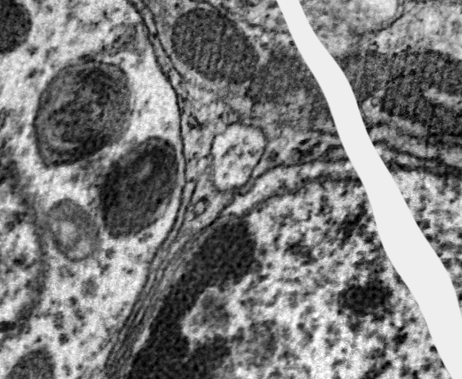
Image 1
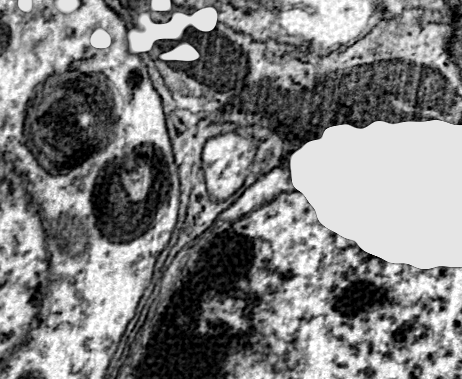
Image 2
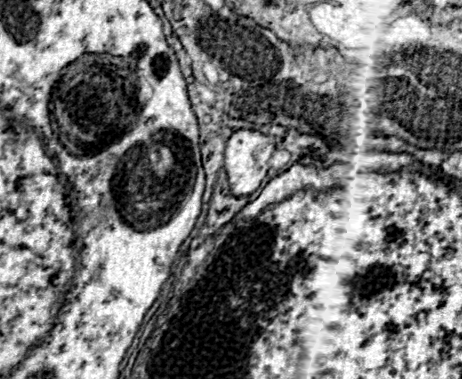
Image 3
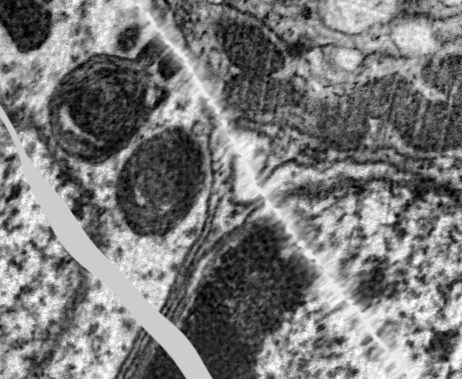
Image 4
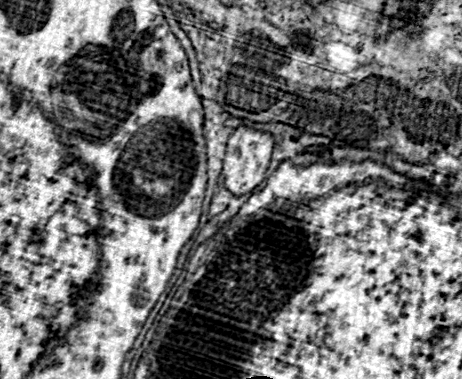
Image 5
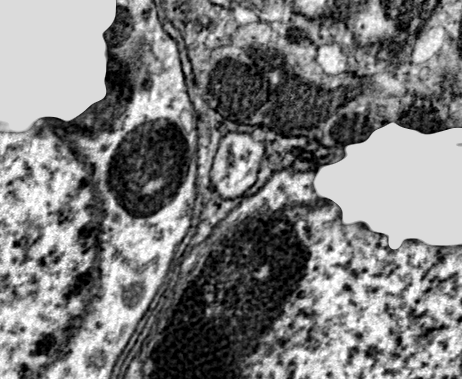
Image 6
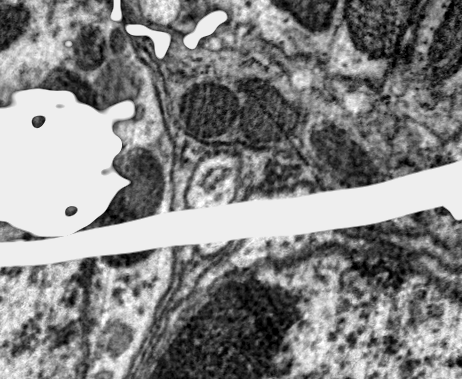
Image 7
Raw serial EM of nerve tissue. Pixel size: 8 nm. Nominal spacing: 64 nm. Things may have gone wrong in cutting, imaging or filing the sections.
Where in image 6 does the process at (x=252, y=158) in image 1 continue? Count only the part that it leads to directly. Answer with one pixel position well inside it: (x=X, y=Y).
(x=238, y=162)

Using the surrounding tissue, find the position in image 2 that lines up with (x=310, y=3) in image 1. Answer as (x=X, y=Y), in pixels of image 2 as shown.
(x=278, y=14)

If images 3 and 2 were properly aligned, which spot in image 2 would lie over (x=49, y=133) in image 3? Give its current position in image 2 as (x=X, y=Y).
(x=26, y=151)

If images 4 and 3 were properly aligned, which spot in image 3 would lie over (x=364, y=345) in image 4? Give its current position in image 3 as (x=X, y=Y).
(x=359, y=330)

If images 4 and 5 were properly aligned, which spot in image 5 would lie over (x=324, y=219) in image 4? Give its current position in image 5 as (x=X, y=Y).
(x=325, y=214)

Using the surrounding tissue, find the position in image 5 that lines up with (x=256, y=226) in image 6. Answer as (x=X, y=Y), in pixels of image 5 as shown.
(x=266, y=227)

